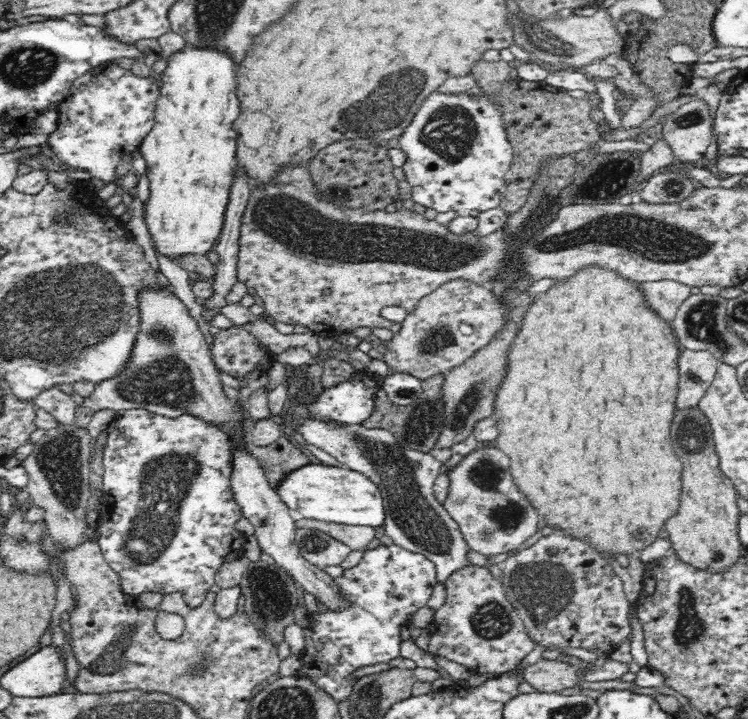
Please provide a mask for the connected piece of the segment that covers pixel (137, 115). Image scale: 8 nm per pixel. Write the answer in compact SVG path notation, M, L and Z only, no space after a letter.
M115 61L101 63L90 69L85 76L77 78L62 101L57 103L58 125L50 132L48 146L55 154L55 159L63 165L76 170L90 172L106 183L113 182L114 170L122 156L139 151L142 142L151 132L155 124L155 104L159 97L159 83L156 76L142 78L130 69L123 69Z

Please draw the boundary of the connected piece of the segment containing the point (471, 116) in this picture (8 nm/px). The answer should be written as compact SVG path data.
M435 91L430 93L399 138L398 148L407 155L403 169L407 182L412 185L412 201L438 214L457 212L462 217L500 208L507 189L504 179L508 176L513 160L513 149L502 122L500 111L486 96L468 97L464 92L450 96Z

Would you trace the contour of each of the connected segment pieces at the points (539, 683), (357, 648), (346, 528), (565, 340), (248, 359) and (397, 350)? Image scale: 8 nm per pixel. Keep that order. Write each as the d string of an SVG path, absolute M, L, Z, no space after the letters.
M540 658L540 661L533 666L528 666L525 671L525 680L538 692L559 693L566 688L574 688L578 686L578 672L572 666L566 663L556 662L556 660L548 660Z
M395 544L391 546L380 545L379 547L365 552L361 561L351 569L346 569L342 578L336 578L340 589L344 591L347 600L353 602L348 611L334 612L324 609L317 617L311 616L311 628L304 630L307 646L301 654L303 669L302 676L313 678L313 680L330 693L336 702L347 698L352 692L355 681L349 681L350 674L362 666L378 663L388 663L392 658L398 657L400 644L402 643L399 634L401 623L416 612L426 607L430 595L437 584L436 569L433 562L430 562L421 554L404 550Z
M306 518L296 520L295 525L298 530L305 528L314 532L323 532L338 542L342 541L342 544L346 544L351 550L364 550L370 544L370 540L376 536L374 527L368 526L342 525Z
M592 268L592 270L582 270L580 274L576 274L570 282L566 284L560 284L556 286L554 290L550 290L548 294L542 294L526 312L526 318L524 318L524 326L522 330L518 332L518 338L514 338L508 354L508 372L506 372L506 378L502 380L500 384L500 390L498 390L498 396L495 403L494 414L492 417L496 419L498 425L498 436L494 439L496 447L498 447L506 456L509 456L510 461L510 474L513 481L517 486L517 489L525 496L525 499L531 504L531 507L537 512L537 515L544 520L544 524L557 530L555 532L564 532L565 536L574 538L574 540L581 540L586 544L589 544L595 551L603 556L610 556L615 558L616 556L627 556L631 559L632 554L639 554L642 550L646 550L650 544L652 544L660 534L660 530L665 530L666 522L676 516L679 509L680 493L681 493L681 472L682 465L681 460L678 460L676 452L672 450L672 442L670 442L670 434L668 434L668 428L670 428L670 420L672 420L672 414L674 414L674 400L676 400L676 386L678 386L678 372L676 372L676 360L680 356L680 347L673 334L671 325L665 322L658 316L654 316L650 310L644 310L642 302L640 302L640 296L636 294L636 286L632 288L634 284L628 282L628 280L622 280L618 274L614 272L604 272L604 270L598 270L598 268Z
M240 325L232 326L228 330L220 330L220 334L214 336L214 338L215 341L210 350L214 362L217 368L228 372L233 378L238 378L253 368L267 370L268 366L272 363L268 355L263 355L258 351L256 345L260 343L259 340L248 334Z
M452 279L442 283L428 297L422 297L417 305L409 312L401 323L400 329L395 332L382 359L393 372L411 374L419 379L427 379L438 373L446 373L453 366L463 363L466 358L472 356L479 348L488 344L495 332L498 332L505 321L505 316L511 308L501 306L497 296L494 296L488 286L478 285L474 281L466 279Z

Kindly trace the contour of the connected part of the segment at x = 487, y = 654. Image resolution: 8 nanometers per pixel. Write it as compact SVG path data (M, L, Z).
M467 563L466 566L454 570L443 584L445 588L445 604L435 612L433 626L430 629L432 636L428 642L427 650L433 654L456 662L478 675L490 673L500 676L510 673L521 664L521 660L534 650L536 643L530 640L524 624L518 617L514 605L509 602L502 585L502 577L494 576L488 567Z

